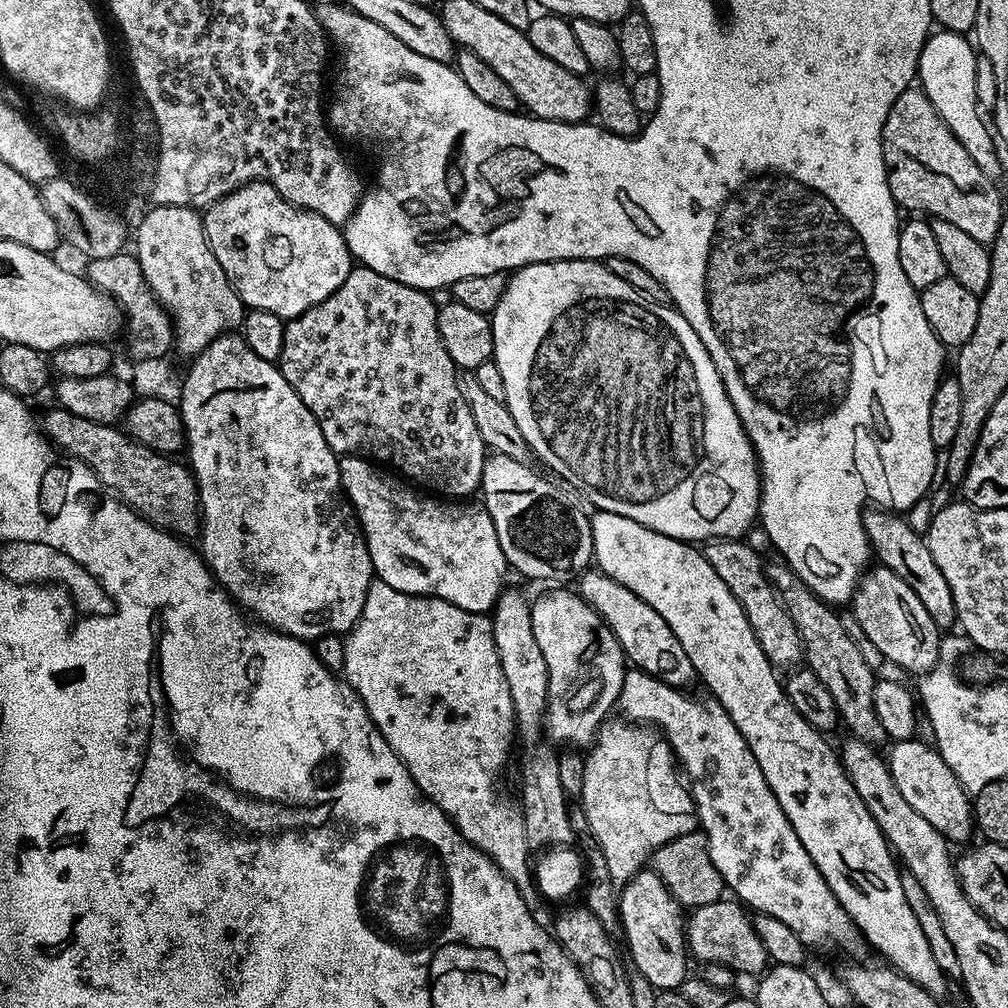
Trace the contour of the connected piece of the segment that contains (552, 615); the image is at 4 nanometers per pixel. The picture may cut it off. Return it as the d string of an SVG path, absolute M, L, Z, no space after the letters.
M556 588L553 592L544 592L531 601L530 607L534 642L538 642L542 658L548 663L548 709L544 712L547 739L557 745L573 744L576 750L587 749L595 741L600 725L609 719L611 712L608 711L617 707L626 671L622 646L610 626L606 626L604 619L575 591Z

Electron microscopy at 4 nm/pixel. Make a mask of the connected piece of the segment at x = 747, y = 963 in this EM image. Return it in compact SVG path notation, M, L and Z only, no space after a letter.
M721 898L710 906L691 909L686 920L686 943L689 953L704 964L730 966L736 973L755 977L769 967L766 946L754 930L752 916L735 898Z

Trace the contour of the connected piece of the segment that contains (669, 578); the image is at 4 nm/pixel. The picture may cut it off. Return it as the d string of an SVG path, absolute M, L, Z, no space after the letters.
M596 510L590 517L592 554L599 571L634 590L642 602L654 606L654 610L666 618L666 626L674 630L678 642L682 642L682 650L690 654L690 662L697 677L701 681L704 679L705 686L712 691L709 693L720 701L726 714L730 714L734 726L738 726L742 738L746 738L746 746L750 746L754 758L758 758L758 766L762 766L762 774L770 790L774 790L778 806L782 806L786 818L790 818L790 826L794 826L798 842L806 846L806 854L810 854L814 866L818 866L822 878L826 878L830 890L846 914L850 914L866 944L868 940L869 946L877 948L888 959L885 961L891 967L922 986L922 990L934 997L944 998L949 981L938 962L934 962L934 954L930 954L930 946L918 926L918 918L914 918L914 910L910 910L910 902L906 902L906 894L902 894L901 869L892 849L888 847L888 841L884 839L884 831L878 822L874 822L862 798L858 798L858 790L854 790L844 767L840 765L837 749L831 748L821 732L810 726L810 722L806 722L798 710L794 710L790 698L784 693L781 677L776 677L779 676L777 669L766 658L762 646L758 646L758 638L754 638L754 630L750 630L750 622L738 598L734 598L726 582L714 574L714 566L706 562L699 547L666 534L658 534L658 530L642 526L642 522L634 522L634 518L622 518L622 514Z

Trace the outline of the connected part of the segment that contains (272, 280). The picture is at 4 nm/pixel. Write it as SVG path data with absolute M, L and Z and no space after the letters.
M266 180L240 185L235 192L229 192L211 205L202 219L214 258L218 258L226 278L249 309L270 310L270 314L278 314L286 322L293 320L310 310L310 306L330 298L330 294L334 294L334 290L338 290L352 273L354 257L348 250L343 231L314 212L296 208Z

